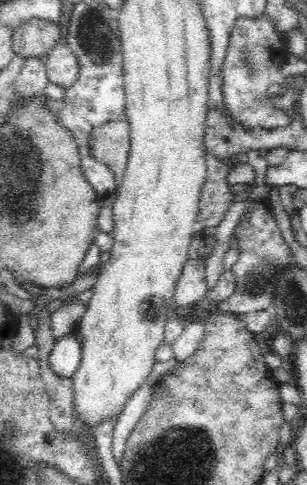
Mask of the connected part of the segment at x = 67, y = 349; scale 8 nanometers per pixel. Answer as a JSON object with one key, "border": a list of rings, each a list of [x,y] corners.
{"border":[[[76,332],[56,340],[48,357],[52,372],[59,377],[71,377],[81,363],[81,342]]]}

